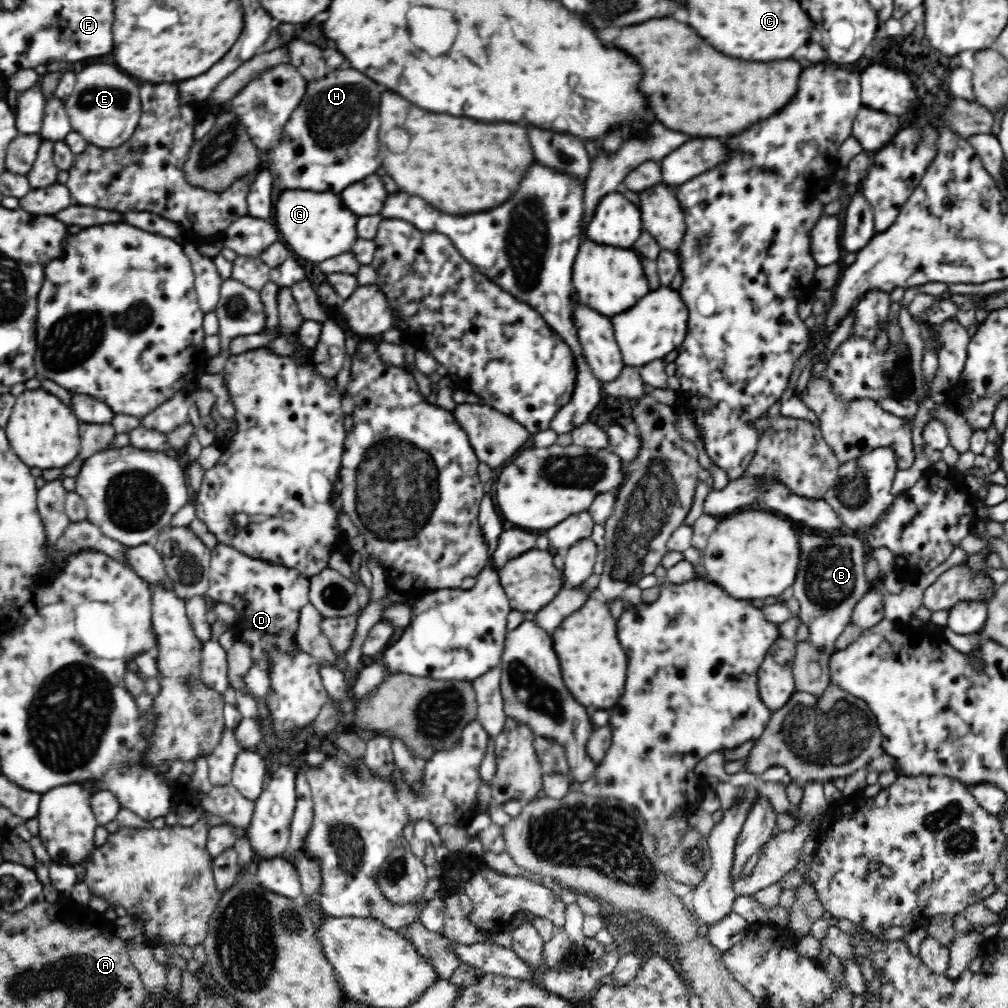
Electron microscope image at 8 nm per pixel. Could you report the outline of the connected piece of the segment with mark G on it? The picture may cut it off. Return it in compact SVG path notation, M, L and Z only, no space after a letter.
M286 190L276 204L276 226L290 246L292 252L310 260L310 262L324 262L338 254L344 254L354 244L356 236L356 220L354 212L350 212L340 196L332 192L292 192Z

